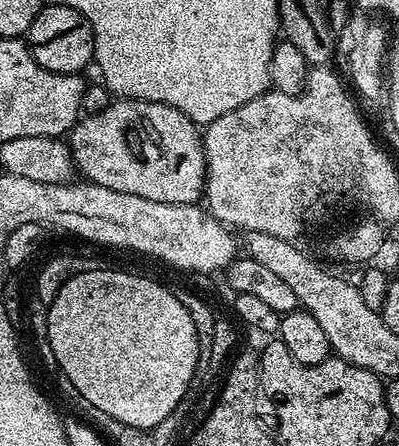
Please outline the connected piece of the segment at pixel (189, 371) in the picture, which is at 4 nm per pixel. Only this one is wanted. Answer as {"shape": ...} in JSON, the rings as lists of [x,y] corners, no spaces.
{"shape":[[[101,266],[97,270],[89,270],[85,274],[77,274],[61,286],[55,301],[47,309],[47,338],[51,343],[56,362],[65,374],[65,378],[76,387],[77,392],[92,408],[105,410],[109,418],[117,418],[117,422],[125,422],[125,426],[137,426],[138,428],[152,428],[163,424],[165,418],[169,418],[174,408],[182,402],[187,395],[187,388],[191,385],[191,379],[195,376],[195,367],[198,362],[198,336],[194,329],[193,319],[186,312],[185,306],[179,300],[175,292],[162,288],[155,280],[146,280],[143,276],[134,276],[131,272],[114,272],[107,266]]]}

